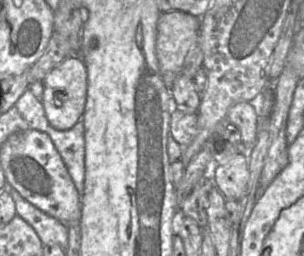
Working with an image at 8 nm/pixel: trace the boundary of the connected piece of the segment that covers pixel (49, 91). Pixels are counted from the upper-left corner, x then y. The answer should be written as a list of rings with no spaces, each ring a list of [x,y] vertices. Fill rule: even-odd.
[[[70,56],[43,79],[43,107],[57,130],[69,130],[82,120],[87,98],[87,70],[81,57]]]

